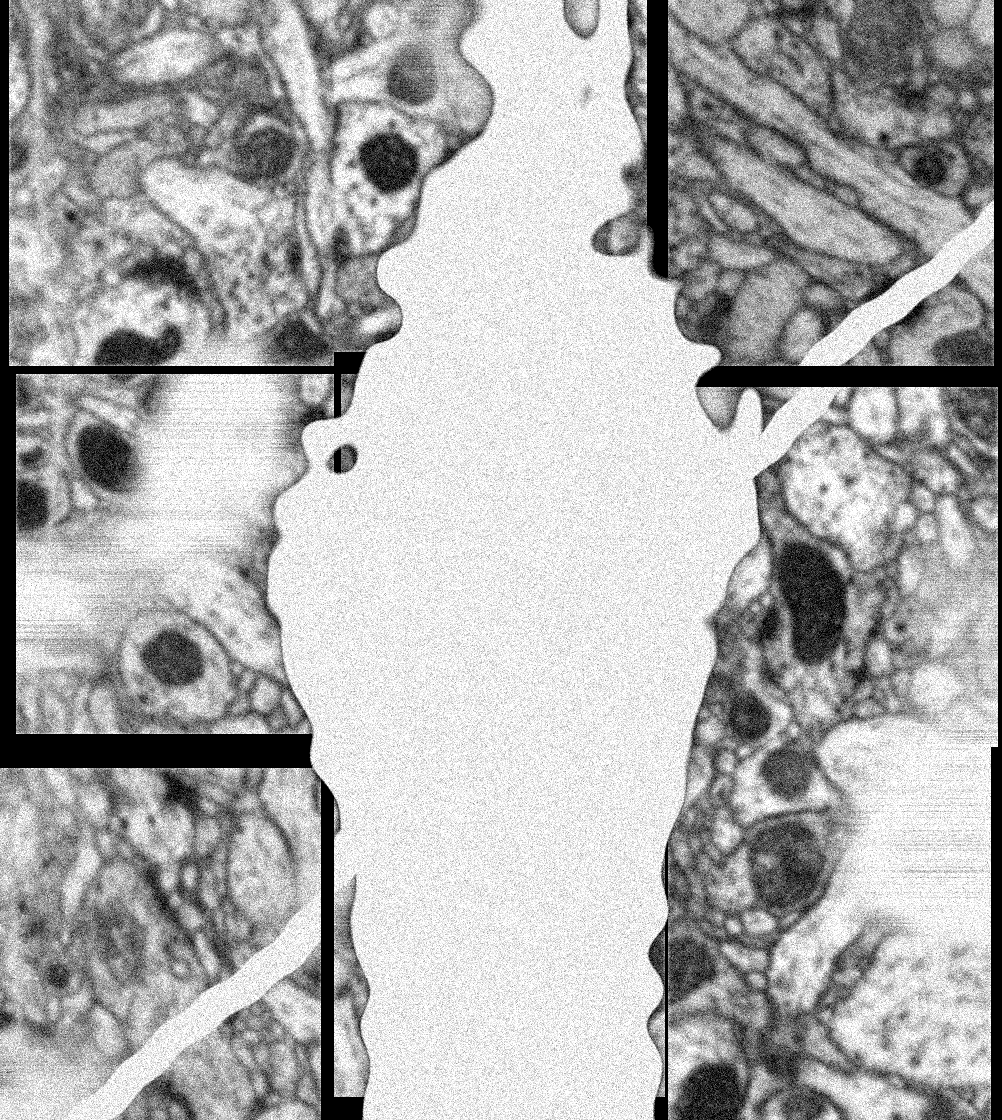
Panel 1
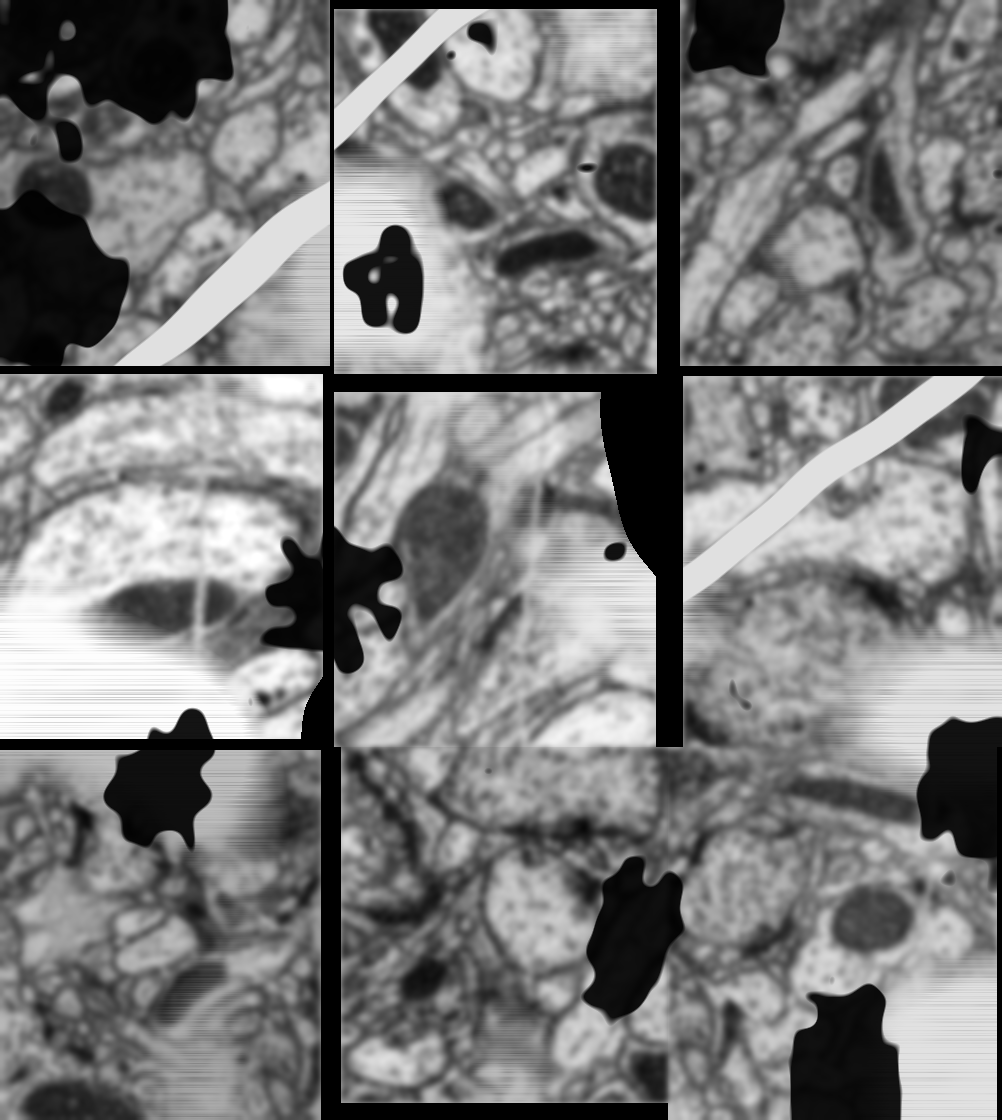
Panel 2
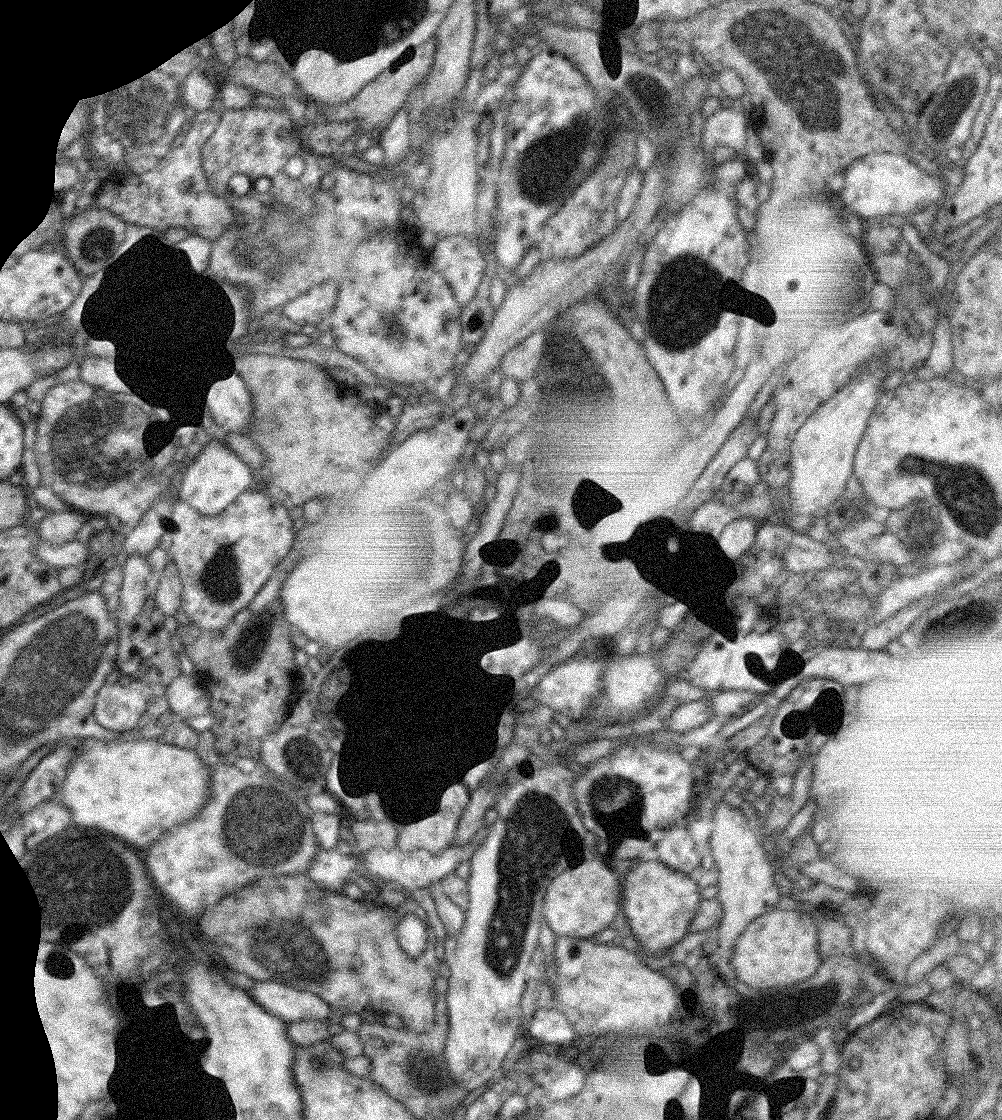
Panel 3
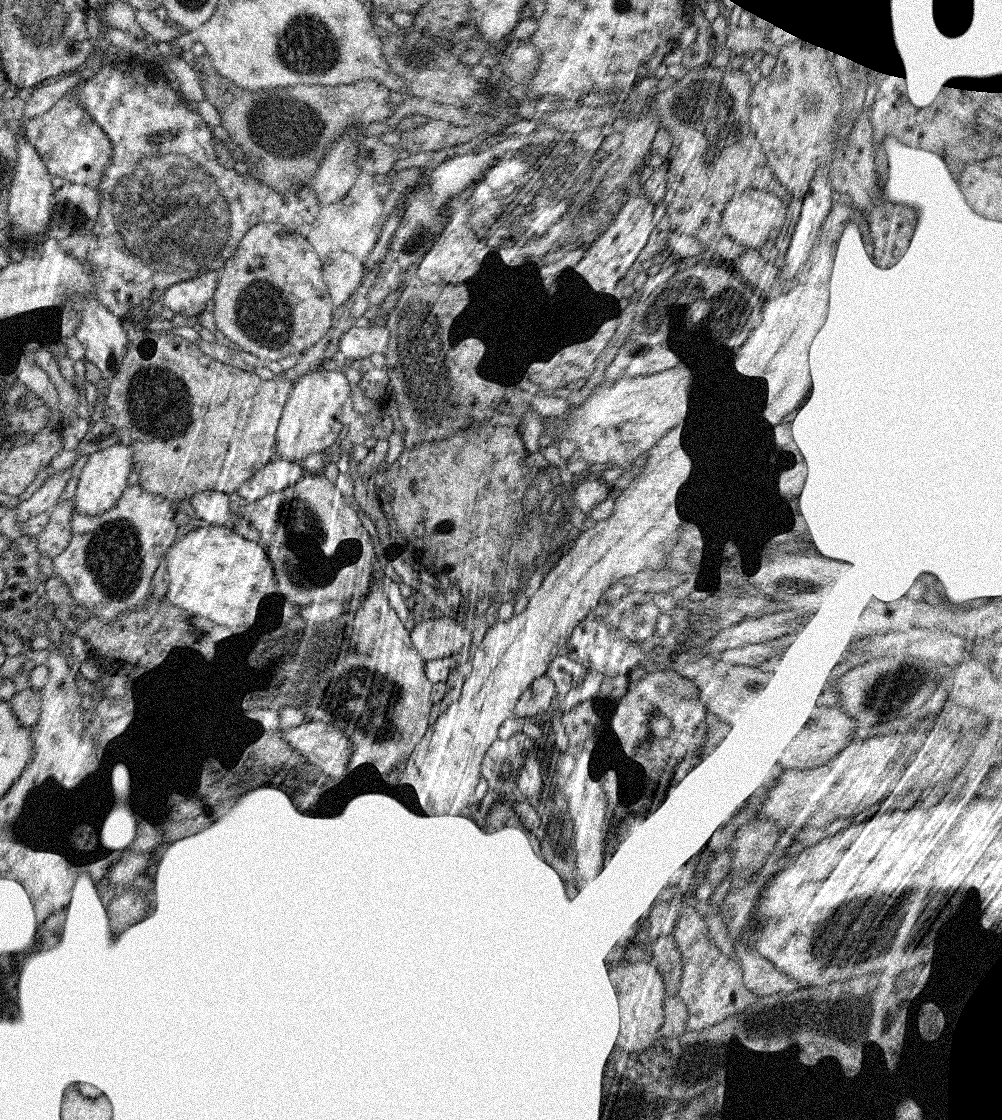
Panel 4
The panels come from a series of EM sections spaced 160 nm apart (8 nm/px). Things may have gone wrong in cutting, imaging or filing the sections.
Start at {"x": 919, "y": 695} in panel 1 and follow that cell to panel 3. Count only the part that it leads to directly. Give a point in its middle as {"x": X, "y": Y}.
{"x": 122, "y": 710}

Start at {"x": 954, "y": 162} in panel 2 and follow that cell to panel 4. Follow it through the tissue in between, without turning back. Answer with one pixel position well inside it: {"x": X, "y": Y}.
{"x": 586, "y": 799}

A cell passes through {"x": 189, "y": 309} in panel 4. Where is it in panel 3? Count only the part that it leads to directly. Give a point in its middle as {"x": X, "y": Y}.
{"x": 316, "y": 306}

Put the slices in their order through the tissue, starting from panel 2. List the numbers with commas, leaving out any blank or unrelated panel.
2, 4, 3, 1

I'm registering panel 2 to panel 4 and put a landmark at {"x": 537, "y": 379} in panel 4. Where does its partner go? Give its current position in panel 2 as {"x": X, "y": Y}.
{"x": 830, "y": 493}

